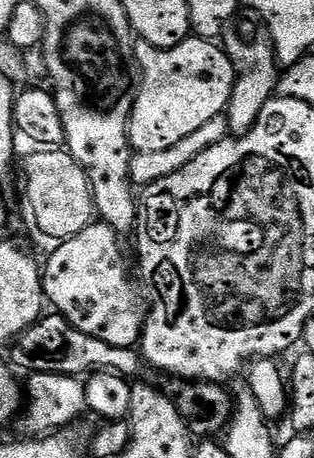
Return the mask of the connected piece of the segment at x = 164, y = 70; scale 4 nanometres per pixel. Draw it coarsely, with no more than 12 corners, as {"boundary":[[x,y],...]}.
{"boundary":[[138,40],[130,145],[162,152],[223,113],[232,60],[217,41]]}

